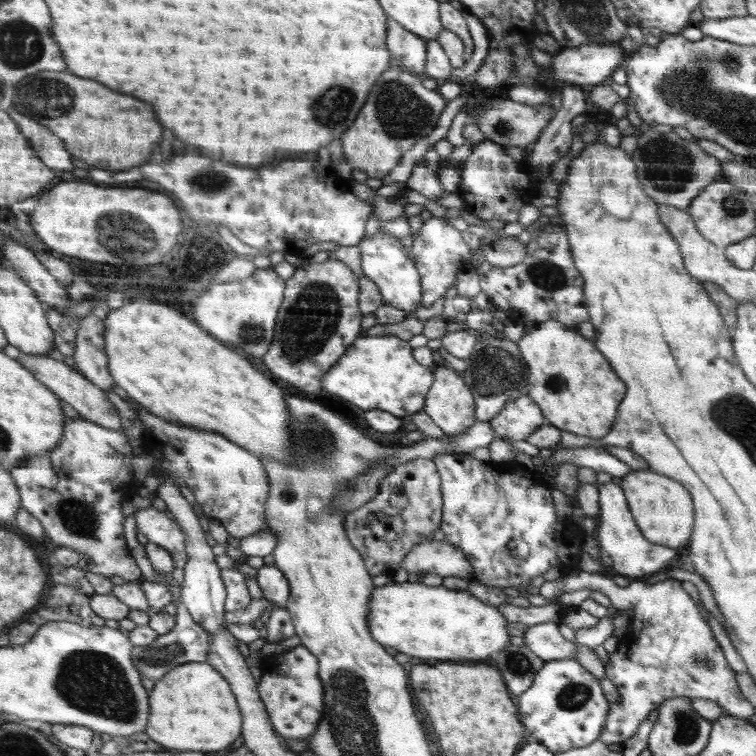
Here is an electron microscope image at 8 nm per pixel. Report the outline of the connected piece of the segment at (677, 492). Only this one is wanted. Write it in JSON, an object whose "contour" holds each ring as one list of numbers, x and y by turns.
{"contour":[[633,471,622,478,620,486,628,492,628,504,632,504,632,512,636,512,636,520,640,520,640,532,648,536,653,543,668,548,685,546,694,534,695,506,687,488,680,482,670,480,656,472]]}

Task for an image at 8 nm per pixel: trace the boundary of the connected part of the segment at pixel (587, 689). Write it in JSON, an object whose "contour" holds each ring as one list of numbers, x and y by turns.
{"contour":[[576,659,547,660,534,683,520,700,520,716,528,724,531,740,546,746,554,754,595,743,607,724,609,703,598,680]]}

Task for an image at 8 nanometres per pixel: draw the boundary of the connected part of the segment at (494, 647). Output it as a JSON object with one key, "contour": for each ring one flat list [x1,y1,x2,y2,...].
{"contour":[[422,582,388,583,376,588,372,594,369,625,376,641,385,647,392,646,398,652,418,656,418,658,438,658,438,660,484,660,492,652,504,650,510,643,506,618,497,607,490,606,467,591,450,590,445,586,434,587]]}

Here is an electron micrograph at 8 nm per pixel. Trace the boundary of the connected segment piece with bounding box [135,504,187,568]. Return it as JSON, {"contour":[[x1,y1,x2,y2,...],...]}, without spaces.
{"contour":[[162,504,138,509,135,513,137,528,149,538,150,543,168,548,176,560,176,566,184,568,187,564,186,536,179,521,172,520]]}

